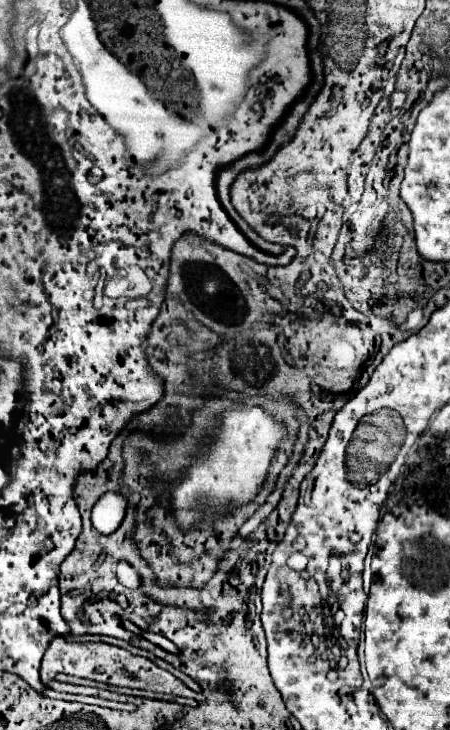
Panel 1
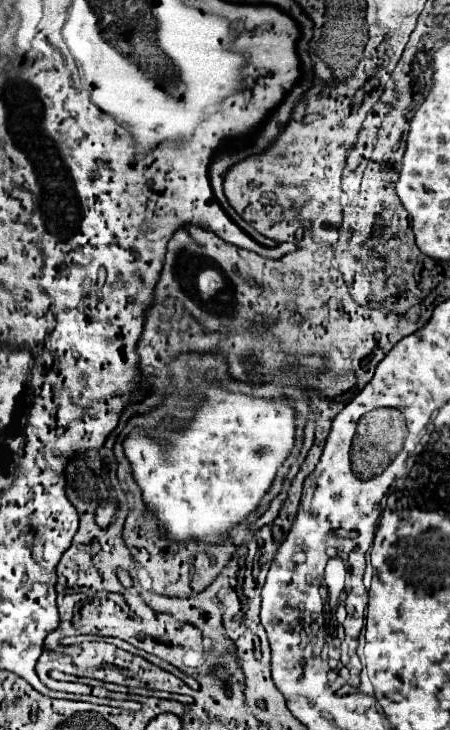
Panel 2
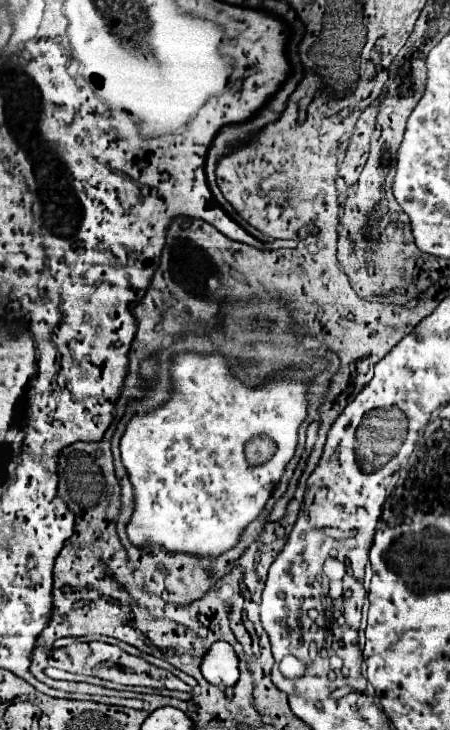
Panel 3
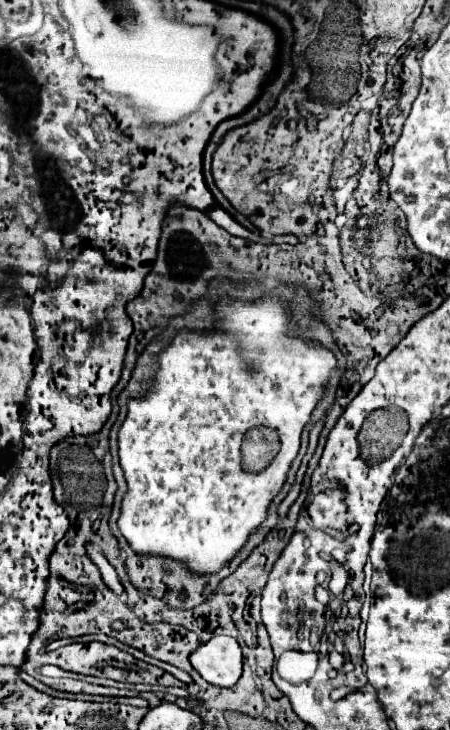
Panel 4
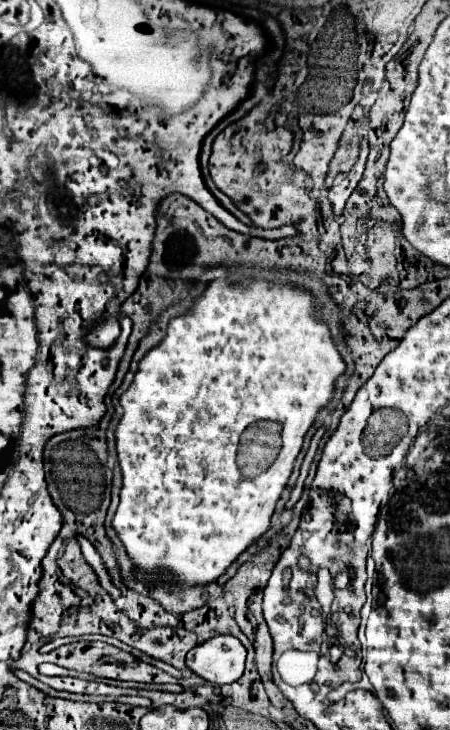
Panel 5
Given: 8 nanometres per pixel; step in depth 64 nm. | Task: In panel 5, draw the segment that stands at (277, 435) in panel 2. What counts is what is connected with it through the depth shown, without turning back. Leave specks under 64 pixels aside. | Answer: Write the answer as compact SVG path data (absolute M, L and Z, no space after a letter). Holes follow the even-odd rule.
M216 280L206 288L204 296L196 302L196 306L190 312L186 312L182 318L174 318L170 322L166 338L142 358L140 370L136 372L132 386L120 398L120 404L124 408L124 416L116 428L116 446L118 446L118 462L122 468L124 486L120 492L120 506L118 506L116 516L112 520L112 526L118 532L120 540L124 542L128 556L138 566L138 570L136 570L138 578L148 580L148 578L152 578L156 568L166 568L166 570L174 572L174 578L178 578L180 588L206 586L206 584L214 582L220 574L224 574L224 570L258 536L262 536L268 530L270 518L274 514L274 506L276 506L276 502L278 502L278 498L280 498L280 494L282 494L282 490L292 474L292 464L302 448L304 434L312 426L316 414L332 400L336 378L342 376L346 370L346 364L342 362L342 358L340 358L332 338L330 338L328 326L322 324L320 320L316 320L312 304L314 304L312 294L304 292L302 288L296 288L296 286L270 284L264 280L250 280L244 284L228 284L226 280ZM258 420L272 420L272 422L284 424L284 430L282 430L284 446L282 446L280 456L274 460L274 464L264 474L260 474L256 478L246 478L246 476L242 476L242 472L236 466L236 450L238 450L238 442L240 442L242 432Z

